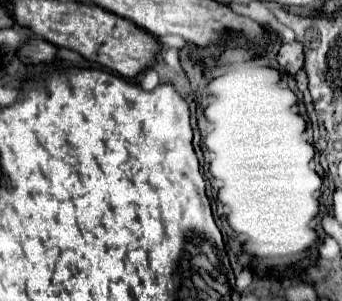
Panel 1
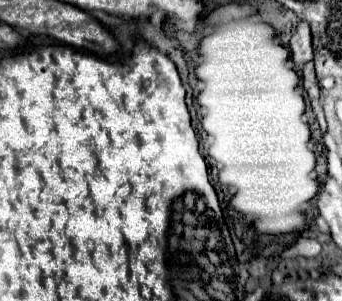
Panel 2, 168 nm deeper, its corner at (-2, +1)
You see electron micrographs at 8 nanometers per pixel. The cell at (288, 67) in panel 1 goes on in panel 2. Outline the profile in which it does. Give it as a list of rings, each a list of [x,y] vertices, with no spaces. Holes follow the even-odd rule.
[[[299,22],[291,36],[291,56],[295,64],[305,64],[313,60],[313,44],[311,44],[311,28],[307,22]]]

